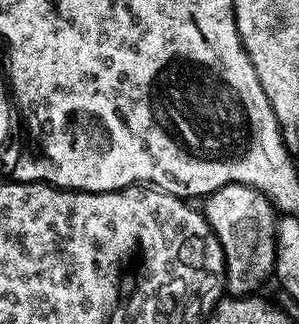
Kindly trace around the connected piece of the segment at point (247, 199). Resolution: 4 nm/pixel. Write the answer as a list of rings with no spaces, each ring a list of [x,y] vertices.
[[[241,182],[226,184],[203,199],[202,213],[222,244],[229,279],[260,282],[273,277],[278,211],[262,190]]]

